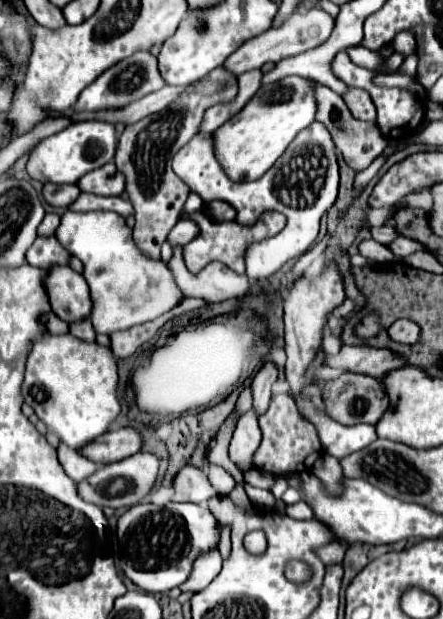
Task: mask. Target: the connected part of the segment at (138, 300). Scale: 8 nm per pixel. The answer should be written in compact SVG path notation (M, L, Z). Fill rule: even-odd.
M67 209L55 233L61 245L85 265L83 277L89 283L93 299L93 313L89 319L95 333L111 335L115 331L131 329L133 325L167 313L181 301L181 291L177 291L167 265L141 257L139 249L133 245L131 229L121 215L113 211L75 213Z

